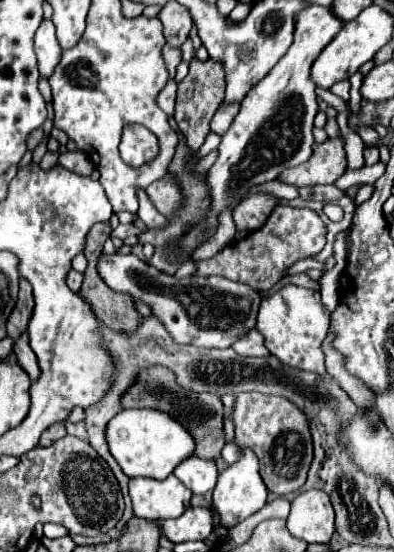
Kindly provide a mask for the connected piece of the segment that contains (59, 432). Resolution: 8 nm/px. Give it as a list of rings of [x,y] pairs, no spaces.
[[[62,423],[51,425],[51,427],[47,428],[47,431],[41,435],[39,445],[41,445],[41,447],[47,447],[47,445],[55,443],[57,439],[61,439],[61,437],[64,437],[66,434],[67,431]]]

